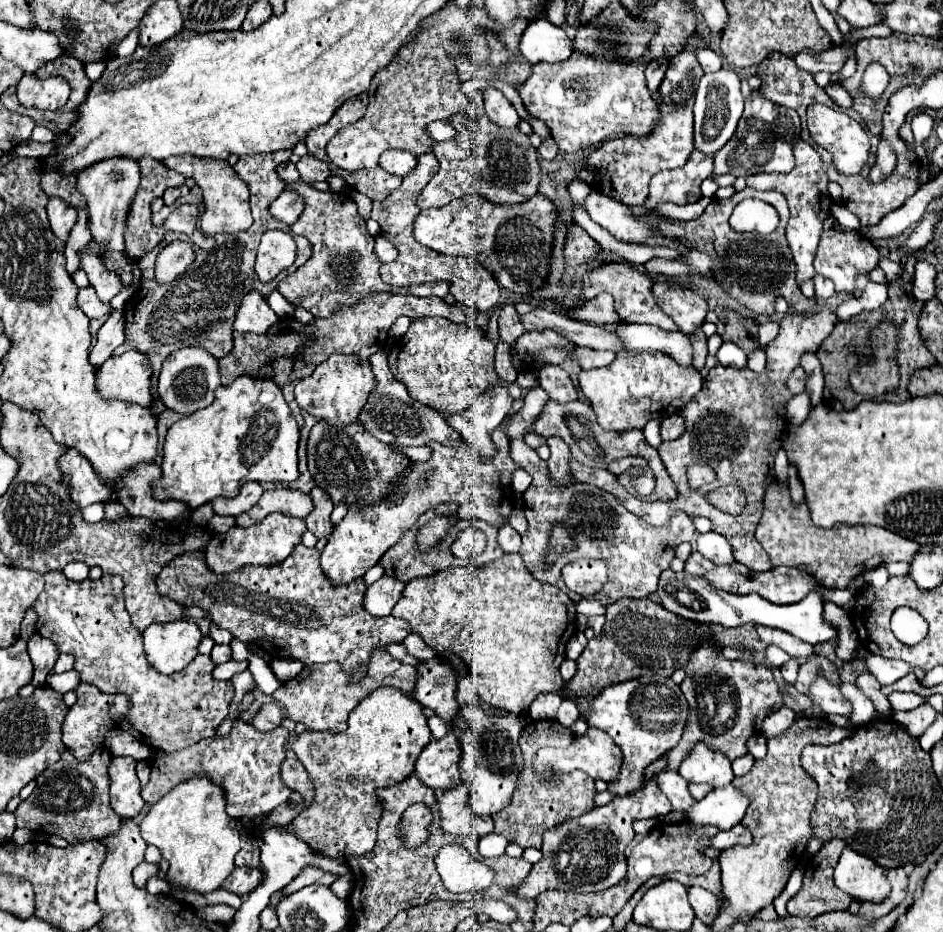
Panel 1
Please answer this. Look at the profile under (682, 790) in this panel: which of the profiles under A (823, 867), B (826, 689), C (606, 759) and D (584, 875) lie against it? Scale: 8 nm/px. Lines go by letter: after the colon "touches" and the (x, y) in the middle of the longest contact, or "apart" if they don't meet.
A: apart
B: apart
C: apart
D: touches (663, 793)

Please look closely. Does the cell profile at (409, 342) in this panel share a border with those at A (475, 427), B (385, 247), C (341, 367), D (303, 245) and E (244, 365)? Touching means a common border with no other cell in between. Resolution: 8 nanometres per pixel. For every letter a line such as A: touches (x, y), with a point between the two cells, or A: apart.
A: touches (474, 401)
B: apart
C: apart
D: apart
E: touches (440, 317)

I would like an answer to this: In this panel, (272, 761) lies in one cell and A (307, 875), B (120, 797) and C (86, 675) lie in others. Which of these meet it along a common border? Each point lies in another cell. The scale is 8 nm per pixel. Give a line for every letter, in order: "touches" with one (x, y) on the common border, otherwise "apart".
A: apart
B: touches (142, 797)
C: touches (190, 745)

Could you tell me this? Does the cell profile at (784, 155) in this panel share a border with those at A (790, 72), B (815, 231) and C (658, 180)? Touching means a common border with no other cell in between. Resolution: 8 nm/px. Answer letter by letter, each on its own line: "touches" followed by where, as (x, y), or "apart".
A: touches (778, 104)
B: touches (779, 172)
C: touches (712, 166)

